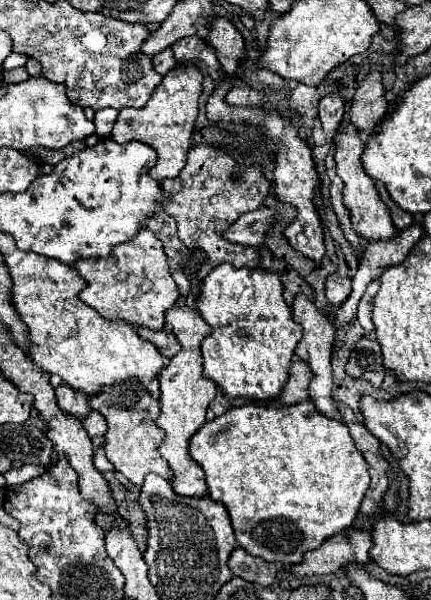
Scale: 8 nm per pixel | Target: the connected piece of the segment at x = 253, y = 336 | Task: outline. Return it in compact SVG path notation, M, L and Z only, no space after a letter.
M231 263L213 267L201 279L197 309L211 325L211 333L201 343L203 373L213 379L233 401L237 397L271 401L281 393L293 349L301 339L301 325L291 317L283 299L283 283L279 273L265 269L237 269Z

